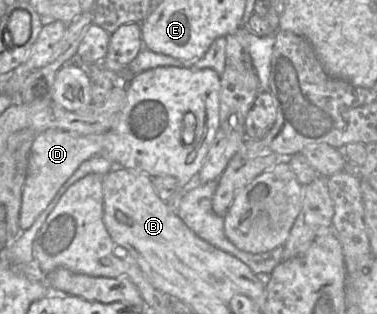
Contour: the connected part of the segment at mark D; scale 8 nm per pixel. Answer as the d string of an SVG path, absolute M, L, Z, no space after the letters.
M163 66L144 71L134 76L126 87L127 100L115 125L102 134L78 135L56 129L48 129L35 138L28 162L27 177L22 191L19 217L21 230L26 230L47 208L64 183L86 160L101 156L113 164L141 172L150 177L168 175L175 177L180 190L165 201L168 209L177 212L184 196L185 186L202 168L206 155L216 137L220 125L220 76L211 68Z

